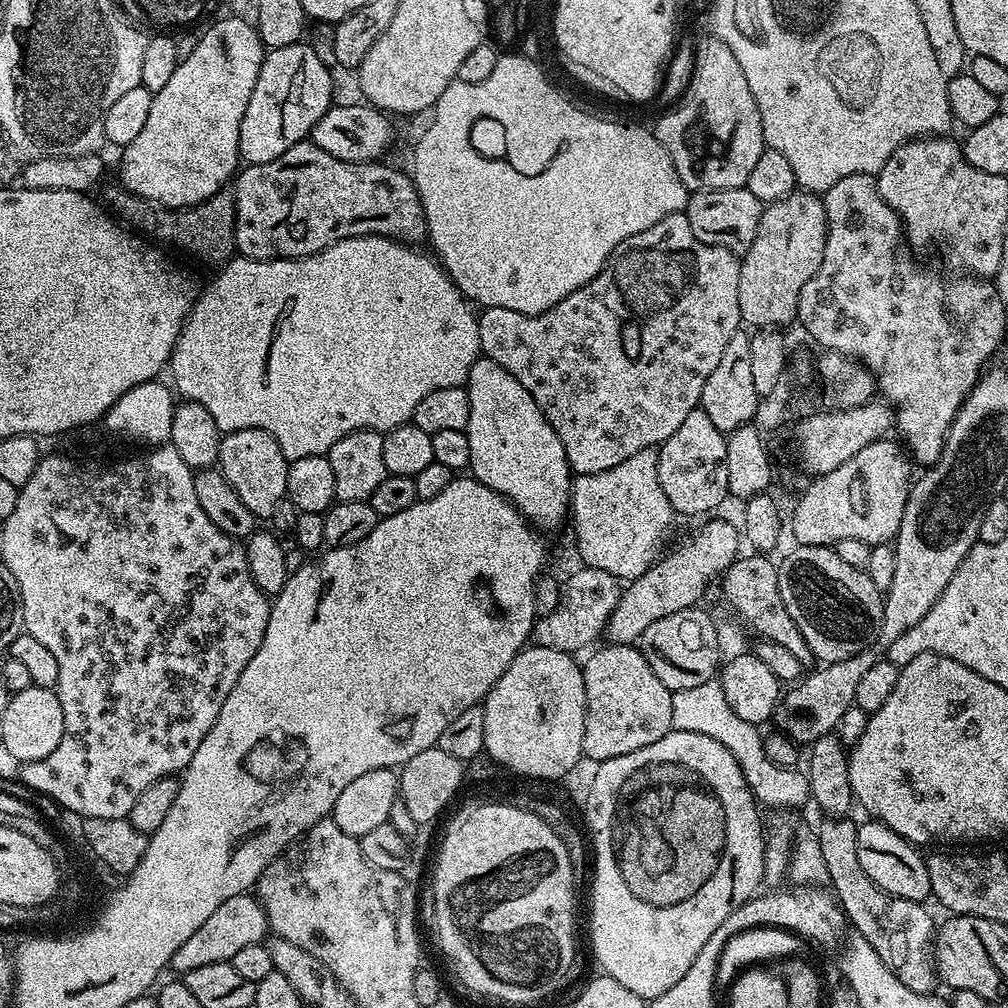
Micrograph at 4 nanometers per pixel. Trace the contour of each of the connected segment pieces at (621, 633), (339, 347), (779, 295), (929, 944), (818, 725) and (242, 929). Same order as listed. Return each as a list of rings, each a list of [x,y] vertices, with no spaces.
[[[712,520],[709,524],[704,524],[692,536],[689,544],[684,544],[681,548],[673,550],[669,556],[663,555],[657,559],[655,564],[646,570],[637,580],[627,581],[626,587],[621,591],[620,601],[610,614],[608,627],[606,629],[606,640],[610,644],[631,644],[635,645],[650,625],[659,622],[662,618],[667,618],[670,614],[678,614],[678,610],[697,607],[701,603],[700,599],[704,596],[704,591],[708,588],[708,583],[712,579],[723,577],[728,568],[741,555],[742,549],[742,532],[739,527],[736,528],[728,520]]]
[[[351,236],[334,242],[326,250],[312,256],[301,256],[298,260],[229,260],[217,271],[220,273],[217,274],[216,281],[201,296],[199,293],[195,297],[192,311],[184,319],[170,361],[171,383],[175,391],[179,395],[181,392],[185,401],[201,404],[206,410],[210,410],[221,433],[247,428],[266,430],[276,439],[278,446],[282,446],[282,454],[291,462],[298,458],[325,455],[330,446],[338,442],[338,438],[346,438],[346,434],[363,428],[371,428],[373,432],[389,432],[391,428],[411,421],[418,402],[422,402],[426,394],[434,394],[434,390],[461,387],[467,381],[468,371],[481,355],[478,318],[462,316],[464,320],[452,320],[452,314],[446,312],[448,304],[442,306],[438,304],[438,300],[430,302],[430,292],[426,288],[420,290],[418,286],[408,284],[408,276],[404,276],[404,268],[400,268],[400,252],[392,254],[390,241],[388,236]]]
[[[803,190],[791,192],[786,198],[767,205],[758,222],[758,232],[750,250],[746,250],[740,260],[738,274],[738,306],[740,318],[745,325],[753,324],[756,330],[776,330],[780,324],[788,324],[797,319],[798,298],[802,286],[816,276],[818,266],[822,266],[822,254],[826,248],[826,210],[819,195]]]
[[[826,820],[823,822],[824,824],[816,832],[819,838],[819,849],[822,852],[822,858],[825,859],[829,885],[844,911],[845,919],[851,927],[852,925],[855,927],[853,929],[857,935],[866,938],[870,946],[874,947],[874,952],[886,964],[887,969],[904,986],[924,995],[933,993],[940,980],[936,974],[933,944],[936,922],[933,922],[929,912],[924,908],[926,906],[921,901],[898,898],[882,891],[866,874],[858,859],[857,828],[853,821]]]
[[[870,647],[842,662],[824,664],[817,672],[809,676],[807,673],[799,682],[793,683],[789,687],[792,689],[789,692],[787,689],[776,705],[775,727],[797,746],[811,746],[818,738],[833,735],[839,729],[842,714],[855,705],[858,685],[866,675],[866,670],[870,670],[870,666],[874,666],[878,659],[876,651],[875,647]]]
[[[255,895],[229,898],[222,902],[222,906],[218,906],[218,910],[214,910],[214,914],[210,914],[210,918],[206,918],[206,922],[202,922],[202,926],[198,926],[198,930],[194,930],[194,934],[190,934],[190,938],[186,938],[186,942],[182,942],[182,946],[178,946],[178,950],[174,950],[170,961],[171,971],[183,974],[198,970],[198,966],[210,966],[214,962],[227,964],[232,961],[234,954],[238,954],[238,950],[261,943],[269,932],[264,908]]]

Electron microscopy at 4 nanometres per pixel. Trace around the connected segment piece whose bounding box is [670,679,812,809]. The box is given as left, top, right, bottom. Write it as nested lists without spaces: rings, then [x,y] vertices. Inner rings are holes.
[[[719,679],[702,682],[702,686],[693,686],[690,690],[673,692],[670,718],[675,731],[706,734],[706,738],[714,738],[714,742],[722,742],[722,746],[726,746],[726,750],[734,754],[756,803],[765,809],[800,808],[804,803],[806,805],[809,803],[812,791],[807,771],[796,766],[776,765],[767,756],[764,749],[765,737],[760,734],[761,729],[738,718],[738,714],[734,714],[730,702],[726,702],[726,694],[722,694]]]

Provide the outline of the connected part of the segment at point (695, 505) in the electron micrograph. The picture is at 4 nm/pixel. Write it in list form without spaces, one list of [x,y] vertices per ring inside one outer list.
[[[699,407],[690,414],[686,414],[682,426],[678,426],[678,430],[674,430],[674,434],[670,434],[670,438],[666,438],[666,442],[659,445],[658,480],[662,482],[662,491],[665,492],[666,498],[670,498],[673,513],[680,515],[681,512],[684,516],[700,516],[703,512],[714,511],[723,500],[729,499],[728,483],[726,482],[727,445],[727,435],[720,432],[718,426],[714,426],[714,422],[710,422],[709,415]]]

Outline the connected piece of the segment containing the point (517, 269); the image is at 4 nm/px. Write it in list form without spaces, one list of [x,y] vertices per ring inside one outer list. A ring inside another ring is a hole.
[[[504,54],[501,55],[498,66],[494,66],[494,74],[490,74],[490,78],[486,78],[482,82],[453,80],[450,86],[446,86],[446,90],[439,102],[436,103],[435,108],[431,109],[432,121],[429,122],[428,129],[421,134],[420,141],[416,144],[416,153],[412,156],[412,168],[410,167],[410,175],[412,181],[416,183],[424,217],[428,223],[427,239],[430,244],[432,240],[433,250],[431,249],[431,251],[438,257],[444,271],[448,273],[448,277],[453,280],[462,295],[473,305],[480,304],[479,306],[484,308],[518,310],[518,314],[526,314],[527,316],[537,316],[550,310],[558,302],[562,302],[562,298],[566,298],[570,294],[574,294],[574,290],[586,286],[600,273],[602,266],[620,243],[626,238],[634,238],[634,234],[642,234],[642,230],[650,230],[650,226],[662,222],[662,218],[666,218],[670,214],[684,212],[688,207],[690,195],[688,188],[682,182],[682,178],[678,178],[678,170],[674,170],[674,162],[670,162],[670,154],[666,154],[662,142],[658,142],[655,131],[648,129],[647,132],[646,129],[639,128],[639,123],[636,122],[630,126],[614,126],[610,122],[598,122],[596,116],[582,114],[582,110],[578,110],[575,102],[571,99],[568,101],[548,81],[549,73],[543,67],[541,68],[528,56],[507,56]],[[482,112],[486,112],[486,130],[482,128],[482,132],[476,132],[470,128],[470,132],[466,132],[466,126],[472,120],[474,120],[472,124],[476,124]],[[508,134],[514,134],[514,156],[518,156],[514,160],[516,166],[514,166],[512,174],[506,172],[508,184],[500,184],[500,176],[498,178],[484,176],[486,170],[472,170],[470,168],[472,164],[468,164],[468,158],[456,156],[458,150],[452,150],[454,136],[458,136],[462,140],[459,142],[462,144],[462,148],[460,148],[460,154],[462,154],[462,150],[466,148],[466,136],[468,136],[468,142],[482,144],[482,140],[486,136],[490,140],[496,140],[496,138],[504,138]]]

